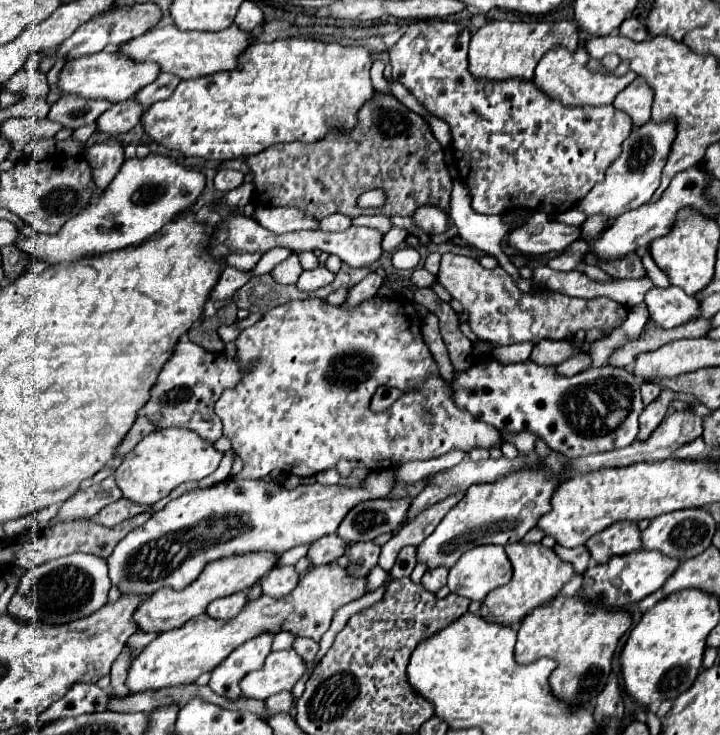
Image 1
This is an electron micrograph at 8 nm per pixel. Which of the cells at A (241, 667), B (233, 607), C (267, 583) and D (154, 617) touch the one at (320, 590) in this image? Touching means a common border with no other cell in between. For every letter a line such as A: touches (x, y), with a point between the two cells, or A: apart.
A: touches (240, 645)
B: touches (224, 619)
C: touches (284, 595)
D: touches (183, 624)

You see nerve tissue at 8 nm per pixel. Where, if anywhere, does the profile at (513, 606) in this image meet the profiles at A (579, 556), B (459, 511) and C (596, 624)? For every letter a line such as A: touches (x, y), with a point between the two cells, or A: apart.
A: touches (563, 560)
B: touches (512, 542)
C: touches (536, 607)

